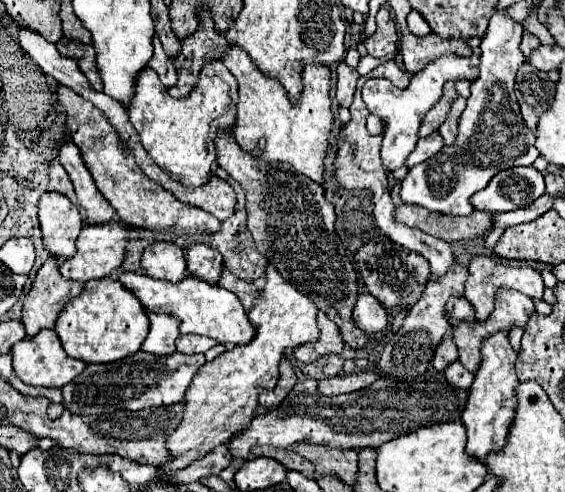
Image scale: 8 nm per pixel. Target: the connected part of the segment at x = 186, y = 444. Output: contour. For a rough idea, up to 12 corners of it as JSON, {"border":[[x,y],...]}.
{"border":[[265,266],[249,346],[203,364],[163,476],[251,424],[279,360],[317,342],[313,300]]}

